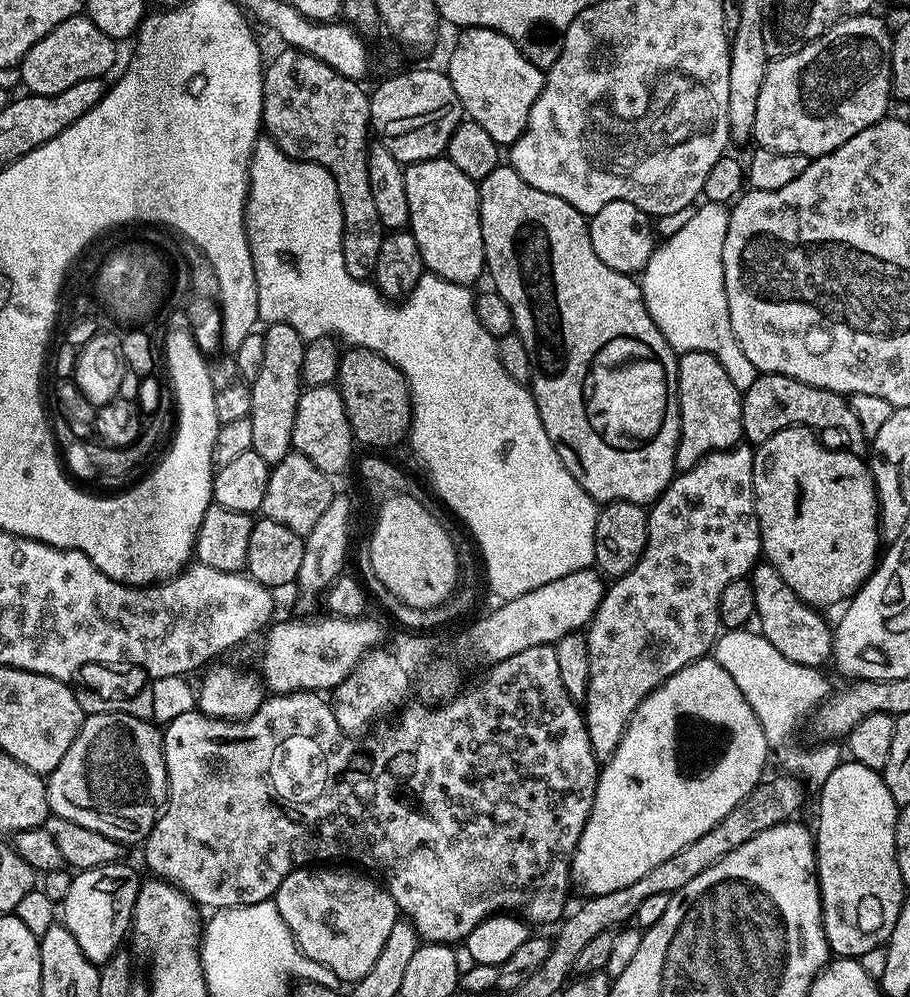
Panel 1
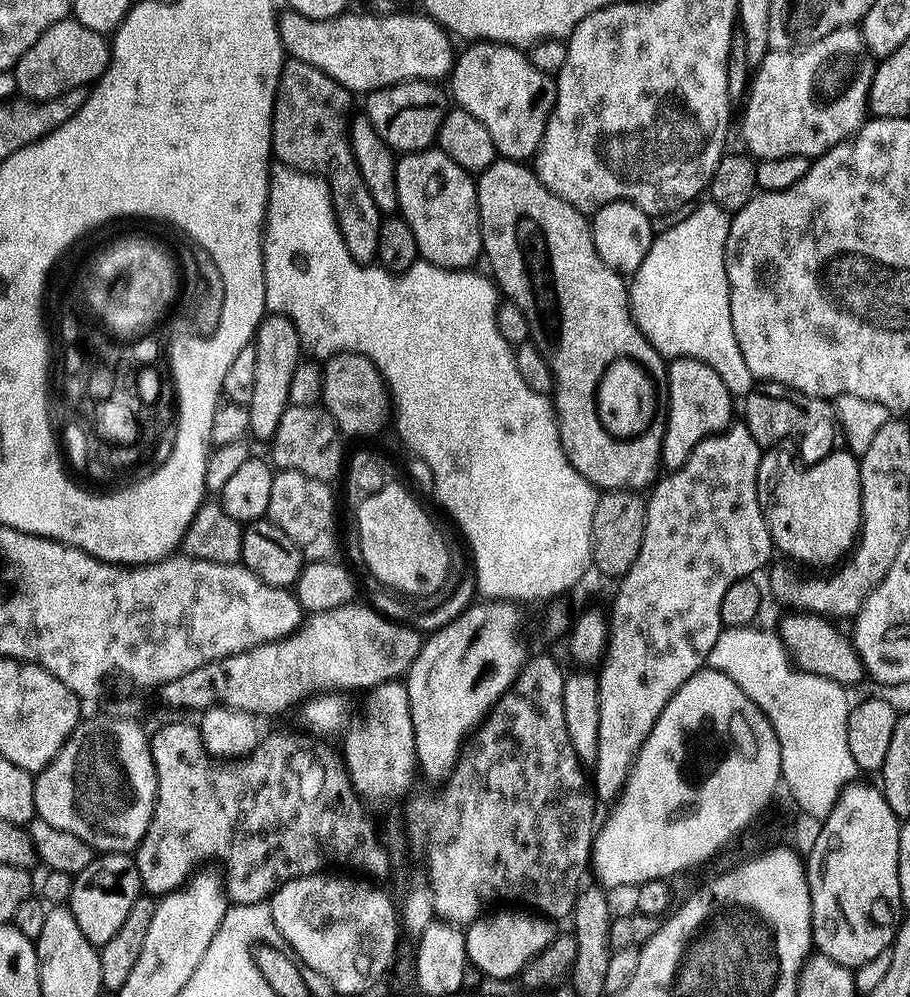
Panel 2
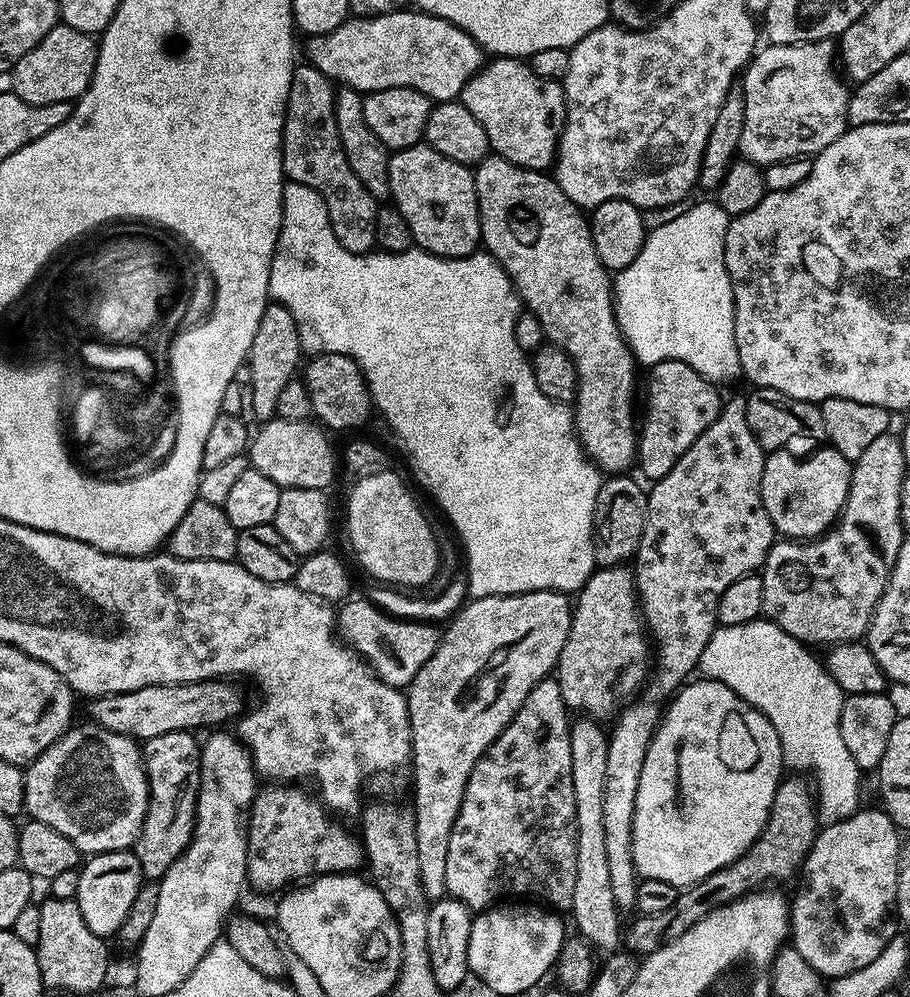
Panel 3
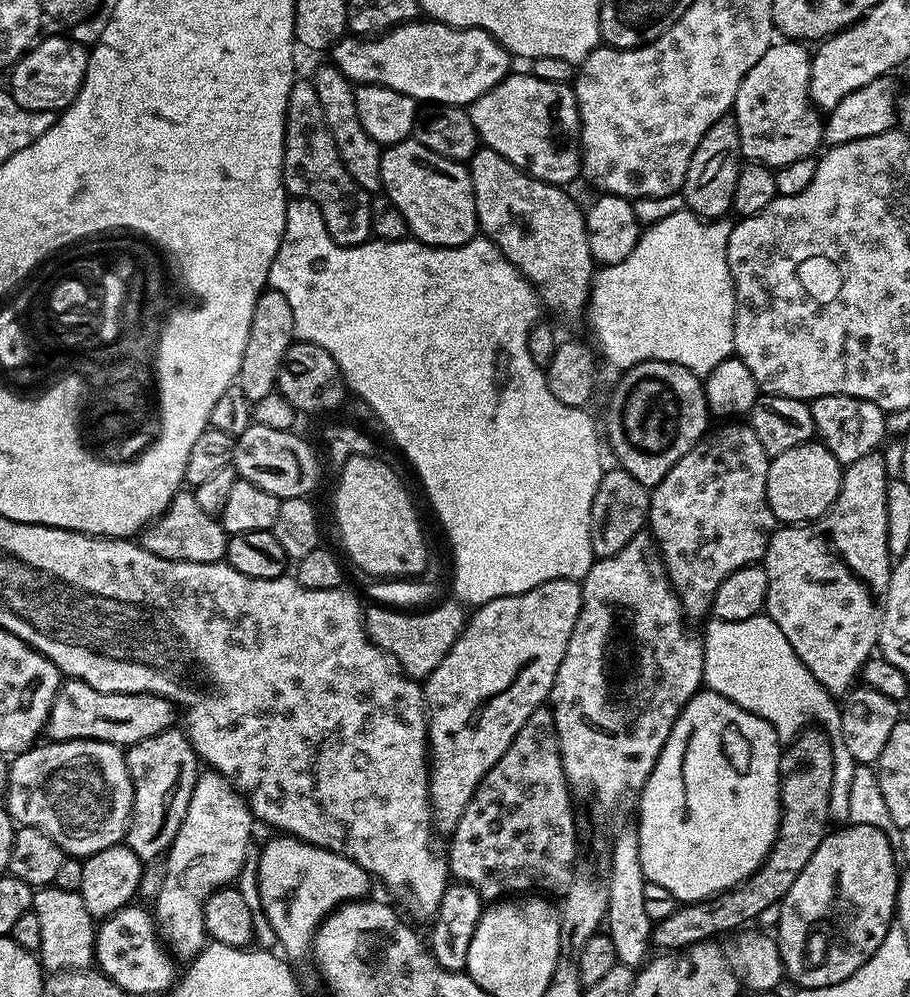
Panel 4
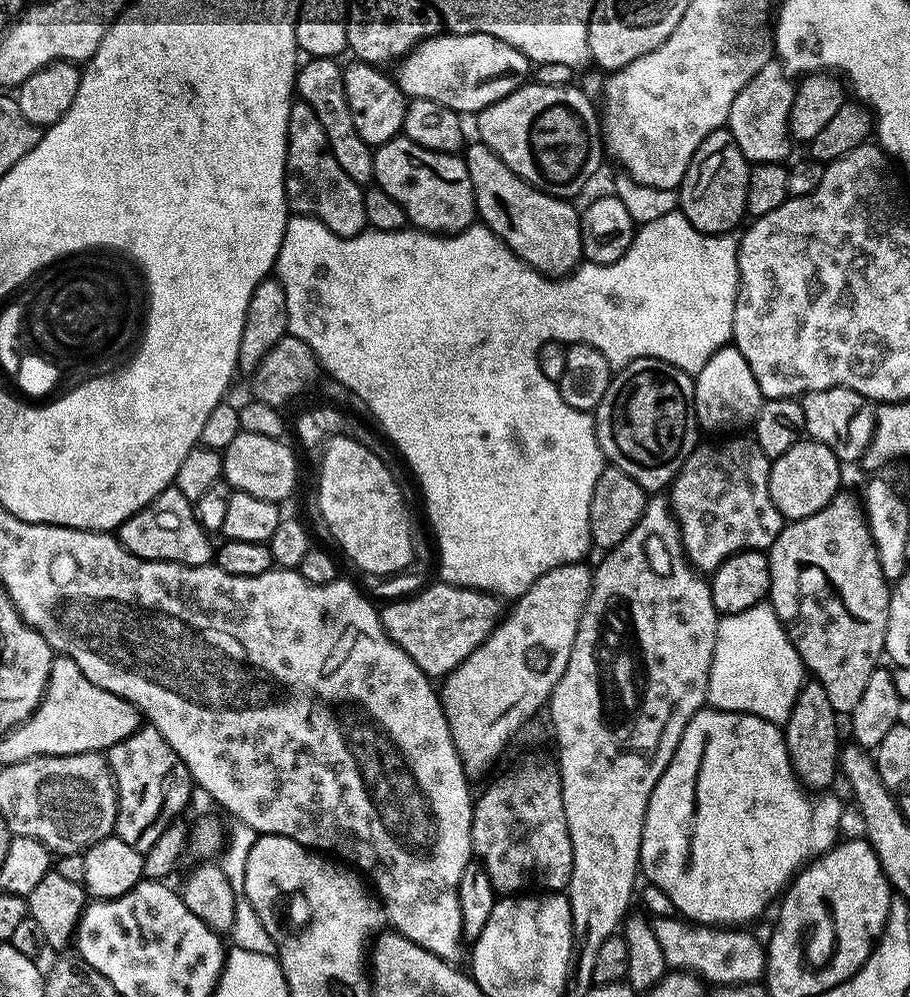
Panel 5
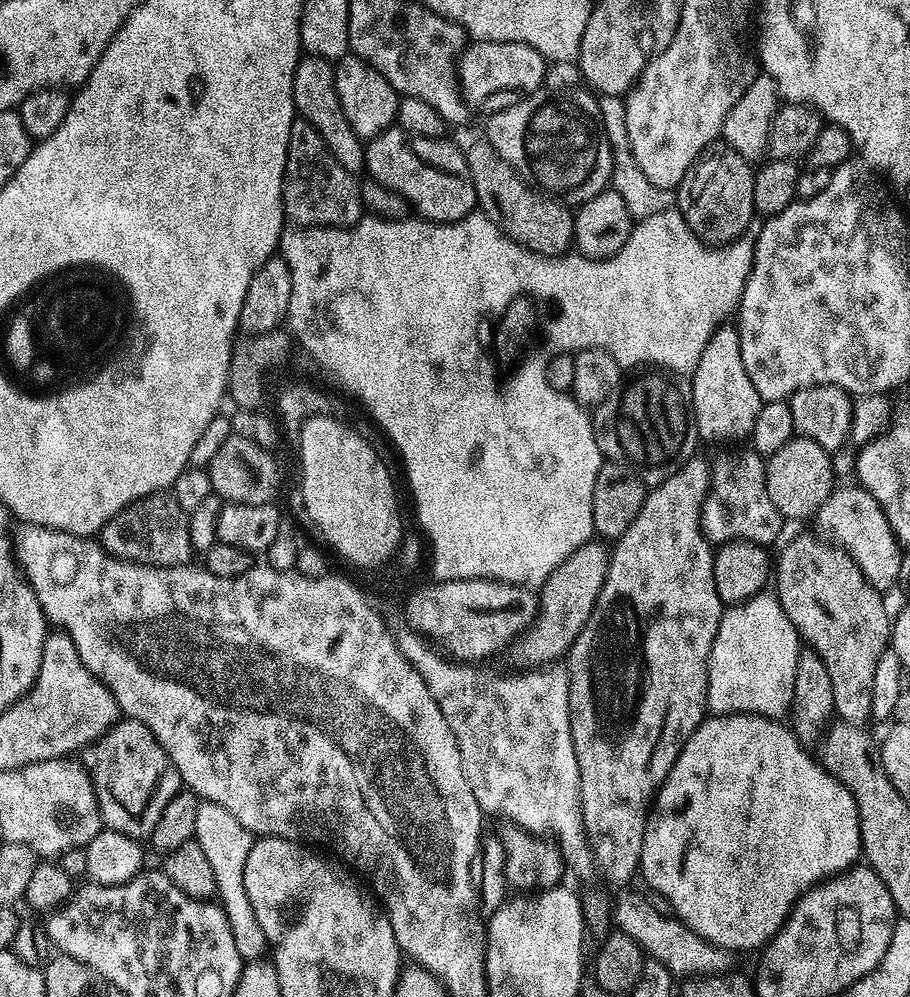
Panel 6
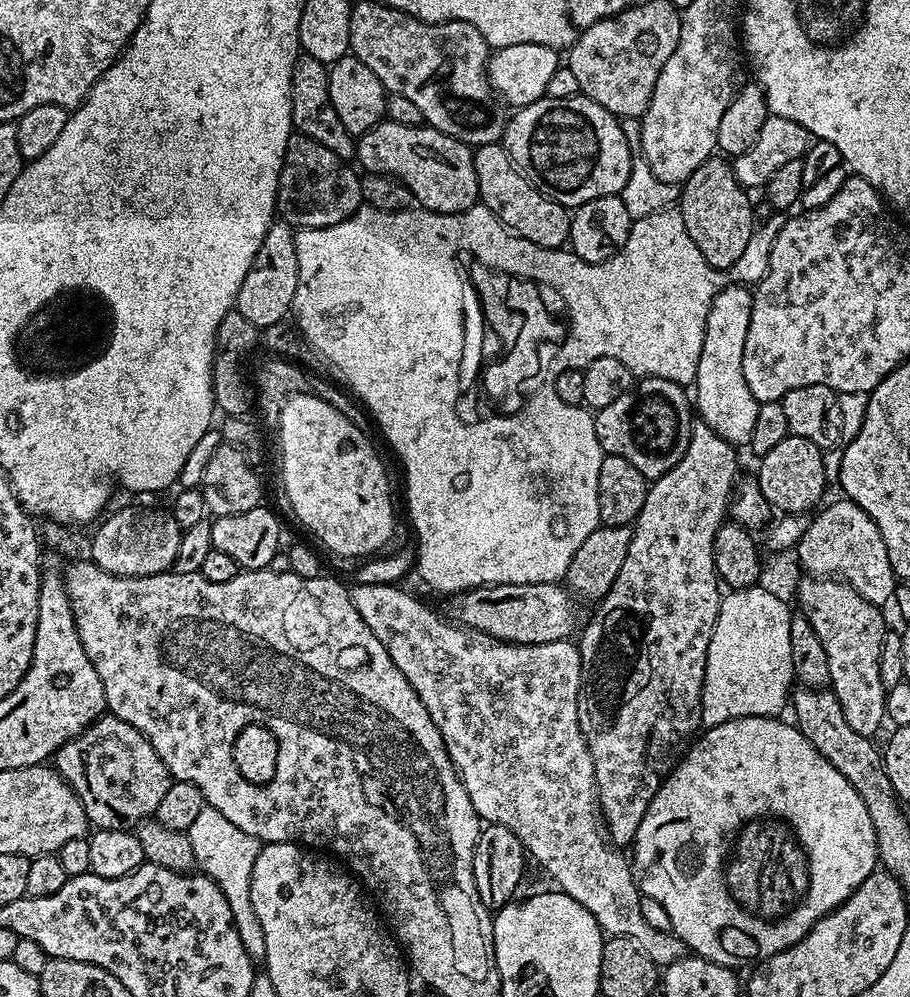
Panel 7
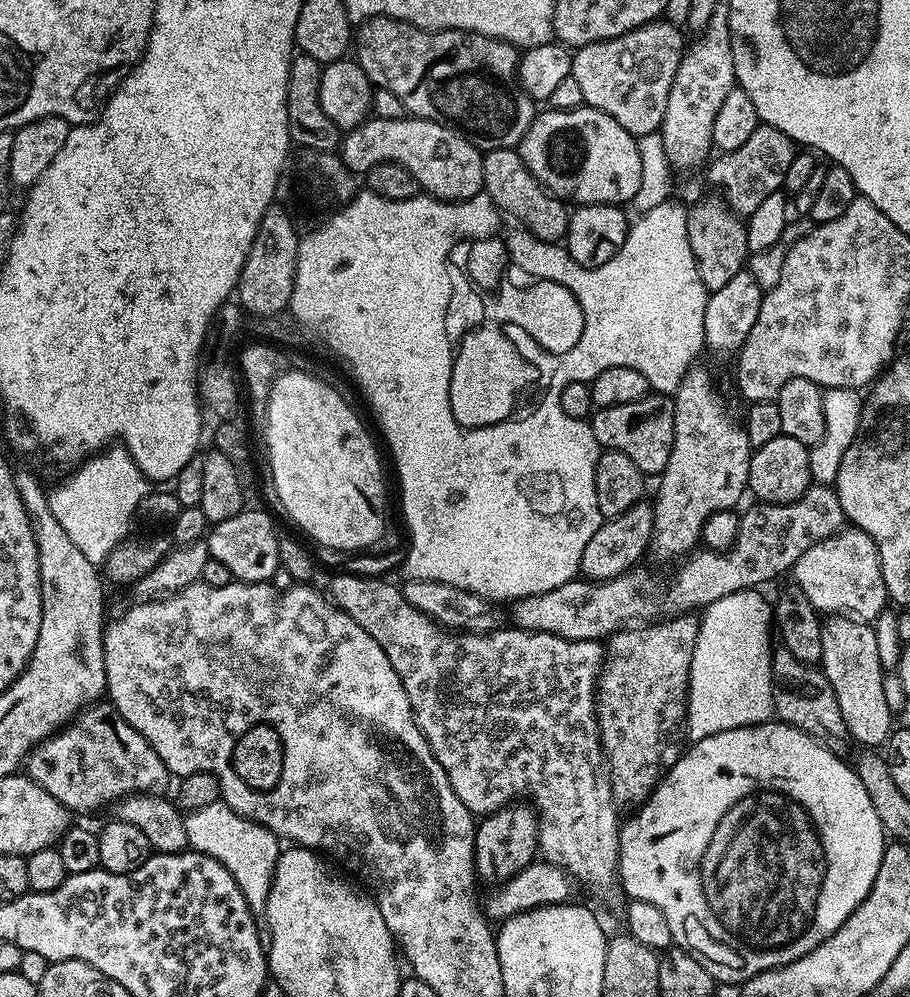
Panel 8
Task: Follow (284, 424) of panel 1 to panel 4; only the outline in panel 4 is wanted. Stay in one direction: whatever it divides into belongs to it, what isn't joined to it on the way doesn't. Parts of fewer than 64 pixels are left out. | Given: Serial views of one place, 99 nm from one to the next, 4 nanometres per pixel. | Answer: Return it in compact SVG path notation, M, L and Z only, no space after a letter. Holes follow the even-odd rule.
M268 288L261 292L254 306L254 314L250 318L250 334L246 338L246 350L242 350L238 386L242 394L250 402L266 398L266 394L276 391L276 379L280 373L282 362L286 358L286 350L294 342L294 310L290 310L290 302L278 290Z

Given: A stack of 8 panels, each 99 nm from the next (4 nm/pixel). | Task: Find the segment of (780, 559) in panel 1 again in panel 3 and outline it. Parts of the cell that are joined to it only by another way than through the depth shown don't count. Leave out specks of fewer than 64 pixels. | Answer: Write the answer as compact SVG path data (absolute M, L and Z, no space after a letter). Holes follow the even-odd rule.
M820 446L817 452L799 460L788 450L769 452L764 457L760 493L770 514L770 522L781 537L794 540L819 538L840 518L840 511L850 490L853 461L831 446Z

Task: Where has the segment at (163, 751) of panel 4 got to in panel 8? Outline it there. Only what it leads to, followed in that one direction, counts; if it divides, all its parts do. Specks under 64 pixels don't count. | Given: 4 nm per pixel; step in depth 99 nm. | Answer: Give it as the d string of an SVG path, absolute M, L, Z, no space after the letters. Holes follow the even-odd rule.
M108 702L85 708L67 726L37 744L28 753L26 775L54 794L72 814L96 812L103 804L115 805L125 796L163 793L170 781L168 767L154 754L154 746Z

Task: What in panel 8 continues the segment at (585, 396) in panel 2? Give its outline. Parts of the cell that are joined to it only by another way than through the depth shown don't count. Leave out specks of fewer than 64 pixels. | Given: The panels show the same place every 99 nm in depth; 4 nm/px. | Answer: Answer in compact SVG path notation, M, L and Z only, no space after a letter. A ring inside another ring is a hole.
M515 147L487 149L483 158L484 192L498 205L505 217L527 228L547 244L555 244L567 237L570 212L564 209L567 208L565 201L553 196L543 184L536 181Z

